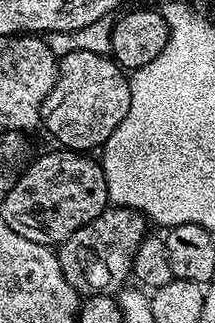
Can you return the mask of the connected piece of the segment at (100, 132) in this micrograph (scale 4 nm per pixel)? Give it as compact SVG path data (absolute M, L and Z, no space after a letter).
M68 52L60 58L52 92L42 105L41 129L55 138L59 147L94 152L106 145L120 120L128 116L130 80L113 57L96 52Z

